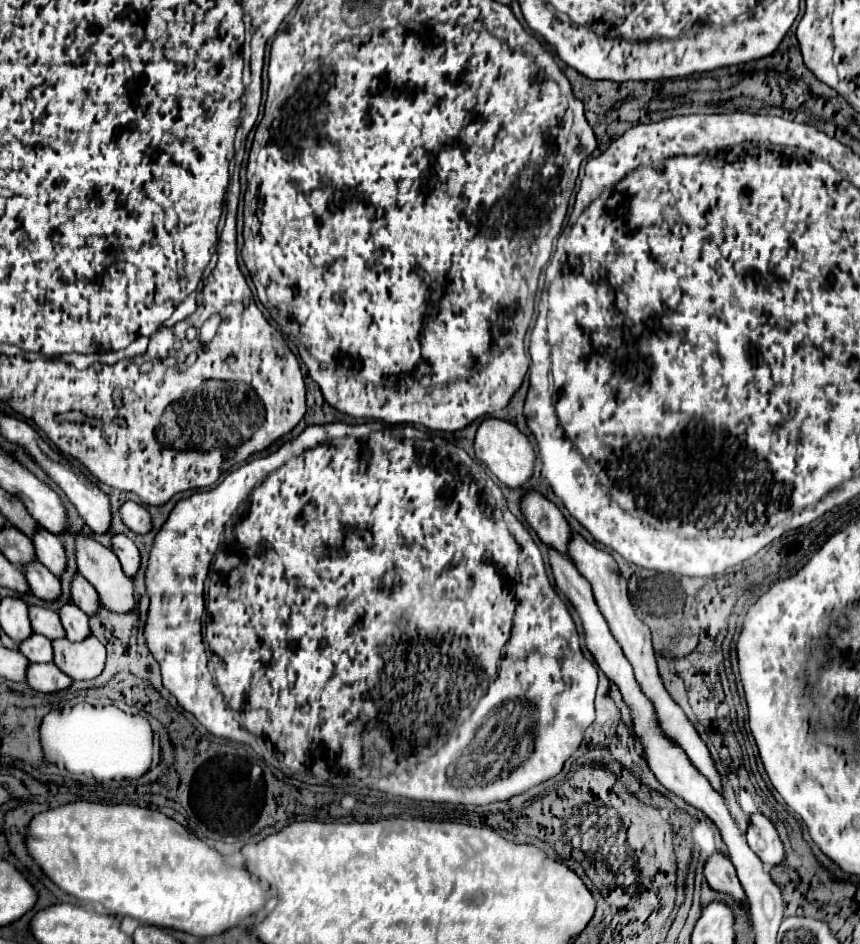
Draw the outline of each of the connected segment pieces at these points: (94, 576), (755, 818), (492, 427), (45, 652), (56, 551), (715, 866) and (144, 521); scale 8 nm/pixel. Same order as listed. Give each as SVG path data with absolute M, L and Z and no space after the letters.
M78 534L74 556L76 556L78 572L96 588L96 592L106 608L110 608L114 612L130 612L136 608L136 594L134 594L132 580L126 578L116 554L110 548L102 546L100 542L96 542L94 538L90 538L86 534Z
M752 814L746 838L748 838L752 852L766 866L776 866L776 864L786 860L786 850L784 850L784 844L780 840L780 834L766 816Z
M486 418L480 422L478 432L476 432L476 442L474 442L474 450L476 450L476 458L486 464L486 468L506 486L510 488L522 488L528 478L532 476L534 470L534 448L530 444L530 440L510 422L506 420L498 420L498 418Z
M30 634L26 642L18 644L18 650L30 660L30 662L50 662L52 660L52 646L46 636Z
M38 526L38 534L34 534L34 538L30 538L34 542L34 550L36 550L36 558L56 576L62 574L64 566L66 566L66 558L64 558L64 548L60 544L60 540L46 532L46 528Z
M716 852L712 858L708 858L706 868L704 868L704 876L706 876L712 890L716 890L724 896L730 896L742 908L748 908L748 898L738 882L738 876L736 876L736 870L734 870L730 858Z
M126 500L118 512L122 522L136 534L146 534L152 528L148 510L142 504L136 504L134 500Z

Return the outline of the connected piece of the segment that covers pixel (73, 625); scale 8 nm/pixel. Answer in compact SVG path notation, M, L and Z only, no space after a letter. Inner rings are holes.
M66 602L60 606L58 610L60 614L60 622L66 630L66 638L70 638L72 642L76 640L82 640L90 634L90 628L88 628L88 616L78 610L78 606L74 602Z

